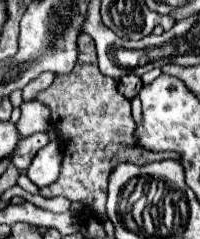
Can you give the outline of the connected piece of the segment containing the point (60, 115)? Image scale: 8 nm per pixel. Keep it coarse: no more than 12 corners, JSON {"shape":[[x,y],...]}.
{"shape":[[79,36],[73,72],[35,100],[63,142],[45,198],[105,214],[121,160],[179,158],[137,146],[131,102]]}

